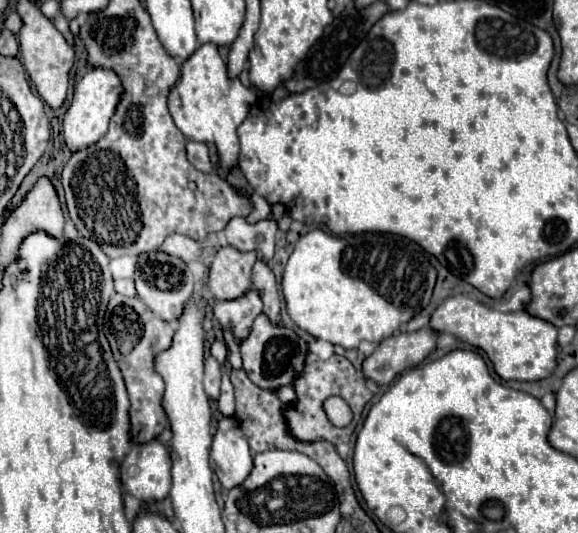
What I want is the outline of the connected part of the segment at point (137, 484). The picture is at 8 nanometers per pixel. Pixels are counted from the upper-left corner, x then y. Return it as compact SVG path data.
M152 439L148 443L136 443L136 445L132 445L132 451L126 455L122 469L120 469L122 485L128 493L138 497L140 501L146 501L146 503L160 501L170 491L170 479L172 479L170 469L172 469L170 449L160 439Z

